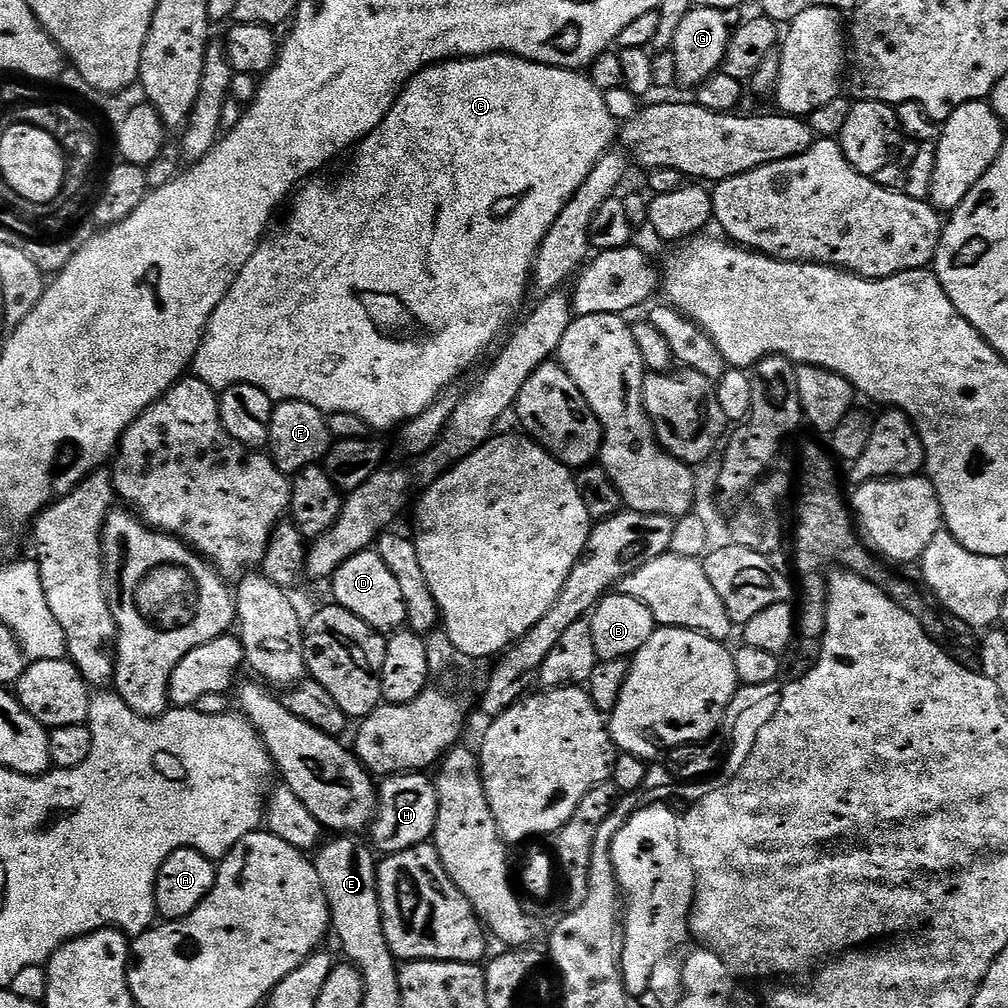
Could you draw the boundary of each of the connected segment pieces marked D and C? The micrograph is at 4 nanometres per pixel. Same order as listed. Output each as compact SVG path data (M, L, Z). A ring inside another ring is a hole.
M375 550L359 552L354 554L330 578L332 584L331 599L340 607L350 610L350 614L358 614L362 622L366 622L375 632L381 634L391 634L399 632L408 623L406 614L406 602L402 598L402 590L398 587L398 581L394 579L394 574L386 567L386 562Z
M503 54L494 56L469 56L467 58L445 60L443 64L434 64L424 68L404 87L400 95L397 96L394 106L392 107L392 112L386 114L384 121L381 122L369 136L365 136L364 139L360 141L358 147L355 149L355 152L357 151L356 157L352 160L353 168L350 169L337 184L312 184L316 182L308 182L295 193L295 196L297 195L296 201L294 201L295 196L291 201L291 204L293 203L292 217L285 222L284 229L282 229L273 240L268 238L261 243L255 254L252 255L252 260L246 262L242 275L234 282L234 286L230 286L226 298L222 298L218 310L214 310L214 314L208 323L208 328L204 331L202 342L196 351L196 356L192 359L191 371L194 373L195 379L206 382L206 386L217 390L223 390L235 384L258 386L258 390L265 392L273 402L279 402L283 399L310 402L310 406L314 406L325 414L334 412L358 414L358 418L362 418L362 422L366 422L369 429L372 430L376 430L376 428L392 427L395 429L397 426L403 426L410 418L422 414L422 410L429 408L443 392L451 389L453 387L452 383L454 383L471 364L478 363L479 360L483 358L484 351L486 351L496 339L498 339L497 341L501 339L500 331L507 326L508 319L519 310L520 303L524 300L524 295L529 295L530 281L532 279L532 262L535 260L536 251L542 246L542 242L546 238L550 226L556 221L558 214L562 214L566 202L570 202L570 198L579 190L582 186L582 182L586 182L586 178L592 173L594 166L604 156L605 152L613 147L617 136L618 121L611 116L610 111L606 108L604 93L600 91L598 86L594 86L594 82L585 75L583 71L573 70L571 68L555 68L554 66L539 64L533 60L523 60L520 56L505 56Z

